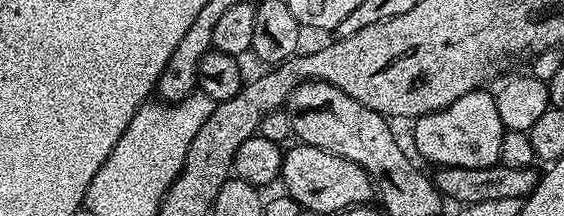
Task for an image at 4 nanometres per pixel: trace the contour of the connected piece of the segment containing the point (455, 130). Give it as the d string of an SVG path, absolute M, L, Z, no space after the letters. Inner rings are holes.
M477 89L439 111L418 117L412 125L416 156L430 161L433 167L491 167L501 160L499 147L507 130L500 121L496 96L485 89Z

